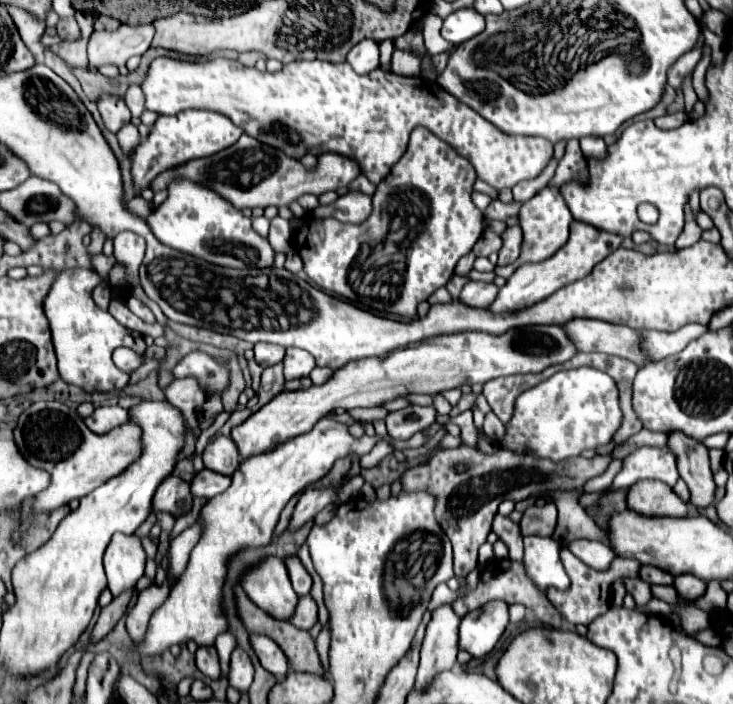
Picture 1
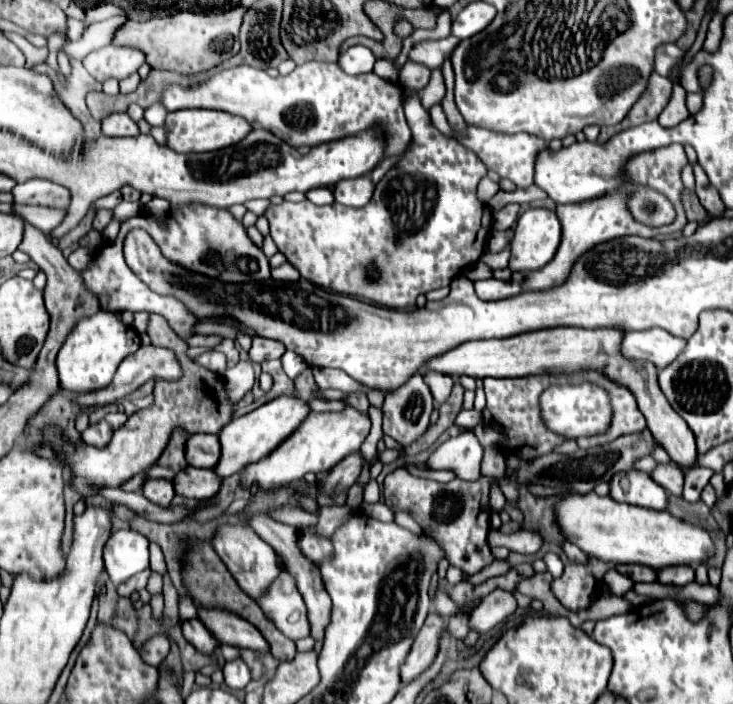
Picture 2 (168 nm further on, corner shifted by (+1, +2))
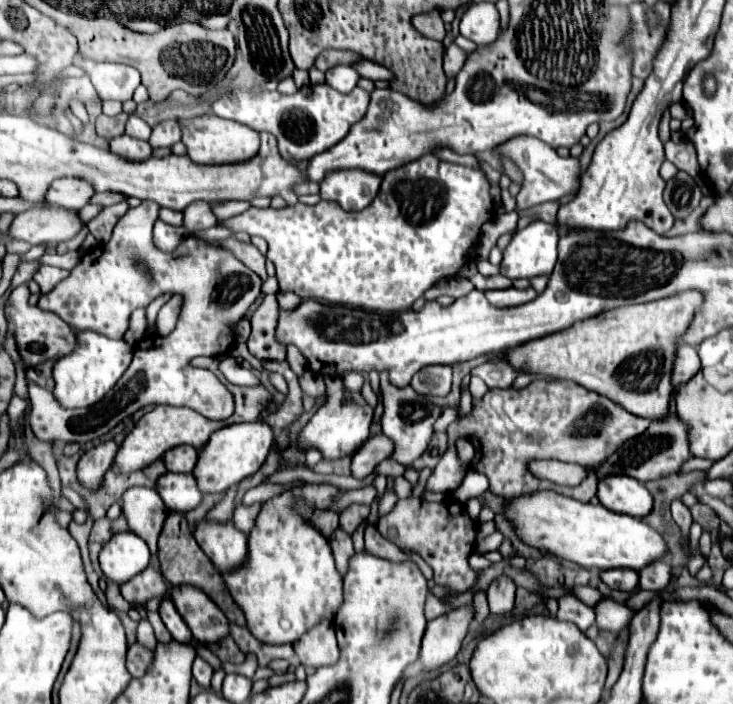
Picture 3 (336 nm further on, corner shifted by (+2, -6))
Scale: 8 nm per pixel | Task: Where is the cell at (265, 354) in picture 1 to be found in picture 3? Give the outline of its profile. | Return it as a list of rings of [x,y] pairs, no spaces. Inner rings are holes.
[[[266,296],[262,306],[252,316],[252,334],[248,338],[248,350],[250,354],[264,362],[264,360],[286,360],[286,348],[282,344],[276,344],[274,328],[276,328],[276,296]]]

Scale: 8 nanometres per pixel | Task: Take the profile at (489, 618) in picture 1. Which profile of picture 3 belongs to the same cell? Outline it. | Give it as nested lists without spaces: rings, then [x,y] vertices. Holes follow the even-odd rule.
[[[498,578],[496,582],[492,582],[492,586],[488,588],[488,606],[492,614],[506,614],[514,608],[514,592],[516,586],[512,584],[512,580],[508,578]]]

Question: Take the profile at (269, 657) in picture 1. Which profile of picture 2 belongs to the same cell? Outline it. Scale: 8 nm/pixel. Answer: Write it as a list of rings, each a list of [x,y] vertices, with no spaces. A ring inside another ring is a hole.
[[[197,608],[197,618],[207,626],[207,630],[213,634],[219,644],[239,646],[239,648],[251,648],[251,650],[269,650],[267,640],[261,636],[253,624],[247,620],[241,620],[241,616],[233,616],[233,612],[221,612],[221,608]]]

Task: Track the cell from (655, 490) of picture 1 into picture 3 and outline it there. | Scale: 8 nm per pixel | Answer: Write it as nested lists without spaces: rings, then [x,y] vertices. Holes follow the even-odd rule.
[[[608,476],[608,480],[600,480],[596,496],[608,510],[636,518],[646,518],[654,506],[654,498],[648,488],[628,476]]]

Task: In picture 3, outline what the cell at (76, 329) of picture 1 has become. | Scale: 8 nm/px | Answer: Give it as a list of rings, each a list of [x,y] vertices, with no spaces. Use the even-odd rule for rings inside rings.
[[[94,330],[76,332],[76,348],[68,356],[62,356],[52,372],[56,380],[54,396],[60,400],[60,404],[66,404],[70,408],[82,408],[90,406],[96,400],[102,400],[104,394],[126,372],[126,368],[132,362],[132,356],[134,350],[124,340],[114,340]]]

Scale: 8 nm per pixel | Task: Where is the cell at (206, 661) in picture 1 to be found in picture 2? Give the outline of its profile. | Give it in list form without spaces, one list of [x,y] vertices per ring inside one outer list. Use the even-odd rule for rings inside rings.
[[[191,618],[191,620],[181,620],[181,630],[187,642],[191,642],[197,650],[211,654],[217,646],[217,640],[209,634],[209,630],[203,626],[201,620]]]

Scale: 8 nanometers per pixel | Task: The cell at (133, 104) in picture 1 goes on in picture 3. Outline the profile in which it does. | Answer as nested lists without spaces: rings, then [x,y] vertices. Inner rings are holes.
[[[132,114],[128,118],[128,124],[126,124],[126,134],[134,136],[134,138],[140,138],[140,140],[148,140],[150,138],[150,126],[142,118]]]

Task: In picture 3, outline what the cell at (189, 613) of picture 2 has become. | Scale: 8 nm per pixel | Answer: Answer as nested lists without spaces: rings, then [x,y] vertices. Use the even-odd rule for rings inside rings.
[[[128,488],[122,496],[122,514],[132,532],[142,536],[152,552],[152,566],[158,566],[156,542],[162,532],[168,510],[154,488]]]

